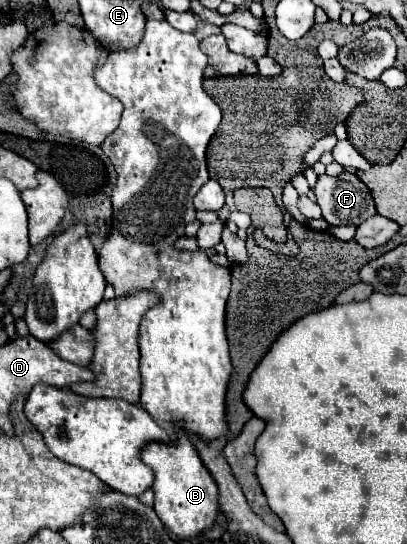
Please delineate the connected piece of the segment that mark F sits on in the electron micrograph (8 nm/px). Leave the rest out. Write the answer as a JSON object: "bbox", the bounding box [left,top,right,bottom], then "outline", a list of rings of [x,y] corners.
{"bbox":[314,172,376,226],"outline":[[[342,172],[336,178],[318,176],[314,194],[322,208],[322,216],[330,226],[358,226],[376,214],[376,206],[366,184],[350,172]]]}

